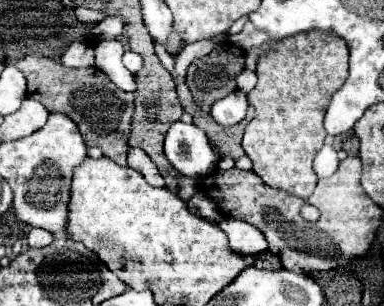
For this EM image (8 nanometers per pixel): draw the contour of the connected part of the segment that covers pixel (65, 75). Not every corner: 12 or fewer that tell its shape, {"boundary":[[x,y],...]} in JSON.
{"boundary":[[41,54],[17,66],[29,96],[127,166],[133,94],[97,68]]}

